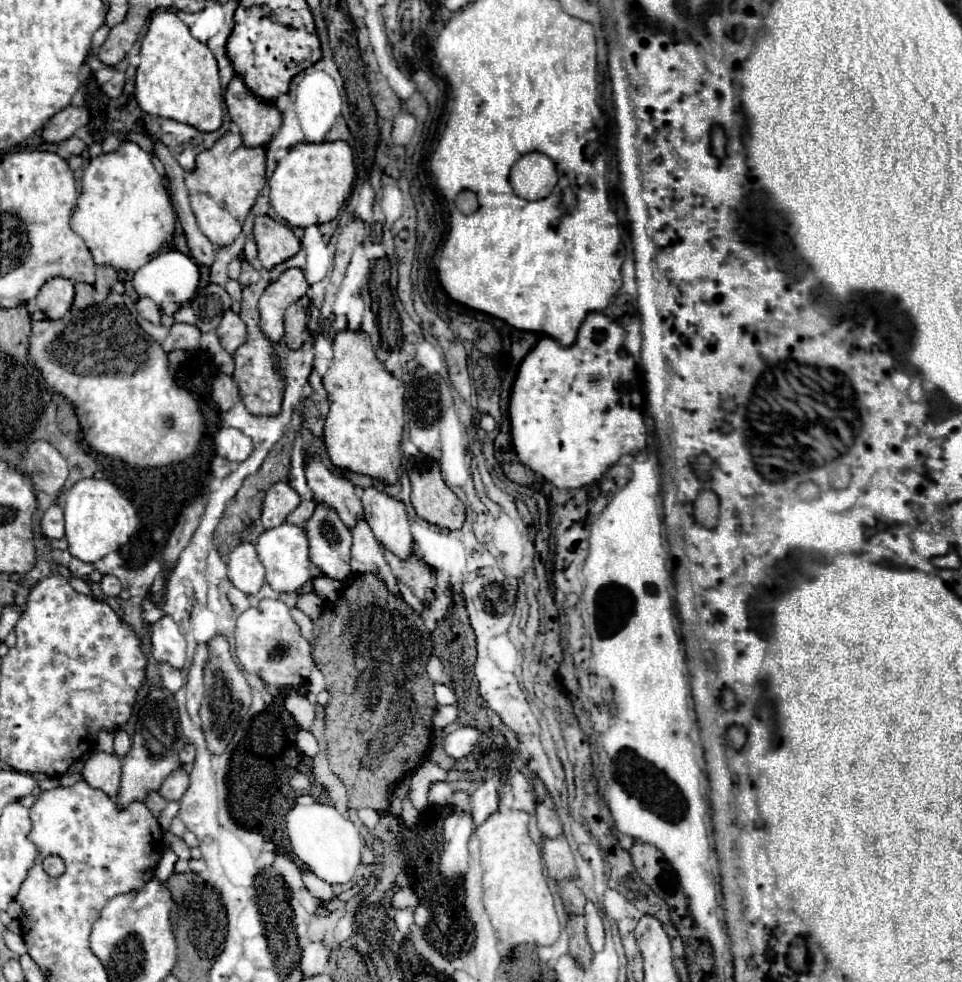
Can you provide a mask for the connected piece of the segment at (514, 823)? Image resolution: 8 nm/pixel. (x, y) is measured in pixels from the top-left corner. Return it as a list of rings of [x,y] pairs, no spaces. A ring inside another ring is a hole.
[[[520,810],[494,812],[476,828],[480,840],[482,904],[504,950],[520,944],[552,946],[560,938],[554,896],[544,874],[540,846],[528,836],[528,814]]]

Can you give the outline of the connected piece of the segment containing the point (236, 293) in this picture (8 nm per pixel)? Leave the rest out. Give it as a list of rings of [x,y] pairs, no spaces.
[[[228,280],[226,292],[228,292],[230,298],[232,298],[232,310],[238,312],[238,310],[240,310],[240,302],[242,302],[242,286],[238,284],[238,280]]]

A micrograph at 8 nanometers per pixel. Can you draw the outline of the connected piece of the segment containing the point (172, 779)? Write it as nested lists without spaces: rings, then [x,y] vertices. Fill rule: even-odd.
[[[180,766],[164,780],[164,784],[160,788],[160,796],[166,800],[180,800],[184,796],[184,792],[188,790],[188,784],[190,784],[190,774]]]

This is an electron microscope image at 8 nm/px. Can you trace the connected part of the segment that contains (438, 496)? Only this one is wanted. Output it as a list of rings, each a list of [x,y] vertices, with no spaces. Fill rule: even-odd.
[[[418,454],[418,456],[408,460],[406,472],[408,472],[408,468],[410,468],[408,476],[410,476],[410,482],[412,482],[412,506],[414,506],[416,514],[420,518],[424,518],[426,522],[438,526],[438,528],[448,528],[448,530],[460,528],[464,524],[464,504],[442,480],[438,462],[428,458],[426,454]]]

